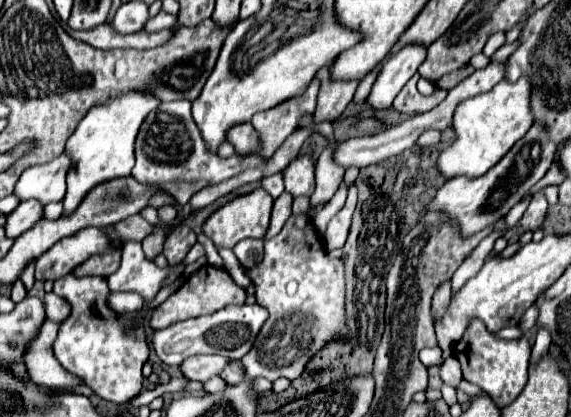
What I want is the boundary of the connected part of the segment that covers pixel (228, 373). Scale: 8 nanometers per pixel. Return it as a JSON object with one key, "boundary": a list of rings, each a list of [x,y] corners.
{"boundary":[[[229,362],[221,372],[219,376],[227,382],[227,384],[239,384],[239,380],[243,380],[243,368],[239,362]]]}

